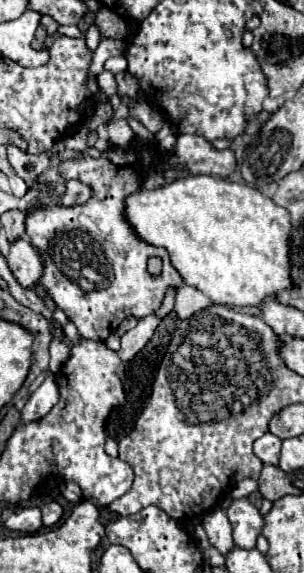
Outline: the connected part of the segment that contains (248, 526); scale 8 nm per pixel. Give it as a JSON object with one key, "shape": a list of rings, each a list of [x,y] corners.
{"shape":[[[236,499],[228,507],[228,519],[234,531],[234,543],[240,549],[256,547],[256,539],[264,527],[260,511],[248,499]]]}

